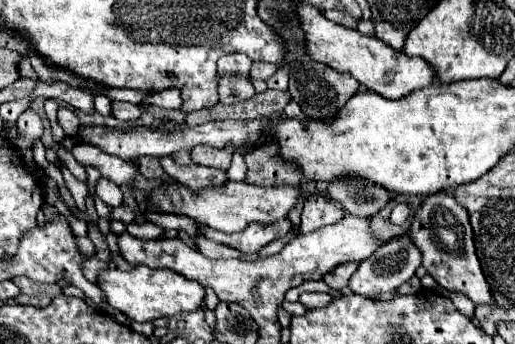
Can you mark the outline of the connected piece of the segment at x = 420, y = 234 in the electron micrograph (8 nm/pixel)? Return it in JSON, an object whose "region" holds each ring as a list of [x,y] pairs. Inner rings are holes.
{"region":[[[447,190],[427,196],[423,204],[415,210],[415,216],[409,228],[409,236],[423,252],[423,266],[437,280],[437,284],[441,284],[447,290],[463,292],[475,304],[491,304],[493,296],[483,276],[481,264],[475,256],[475,244],[471,234],[473,234],[473,228],[471,228],[467,210],[463,210],[463,206],[459,206],[455,202],[455,196]]]}

